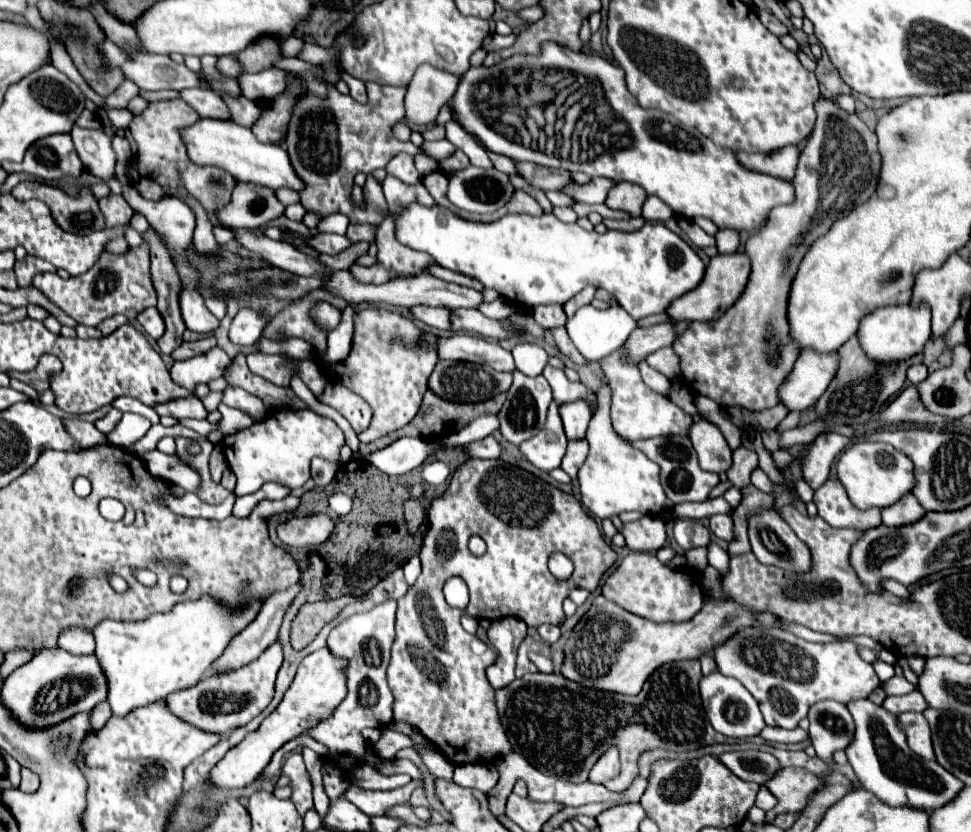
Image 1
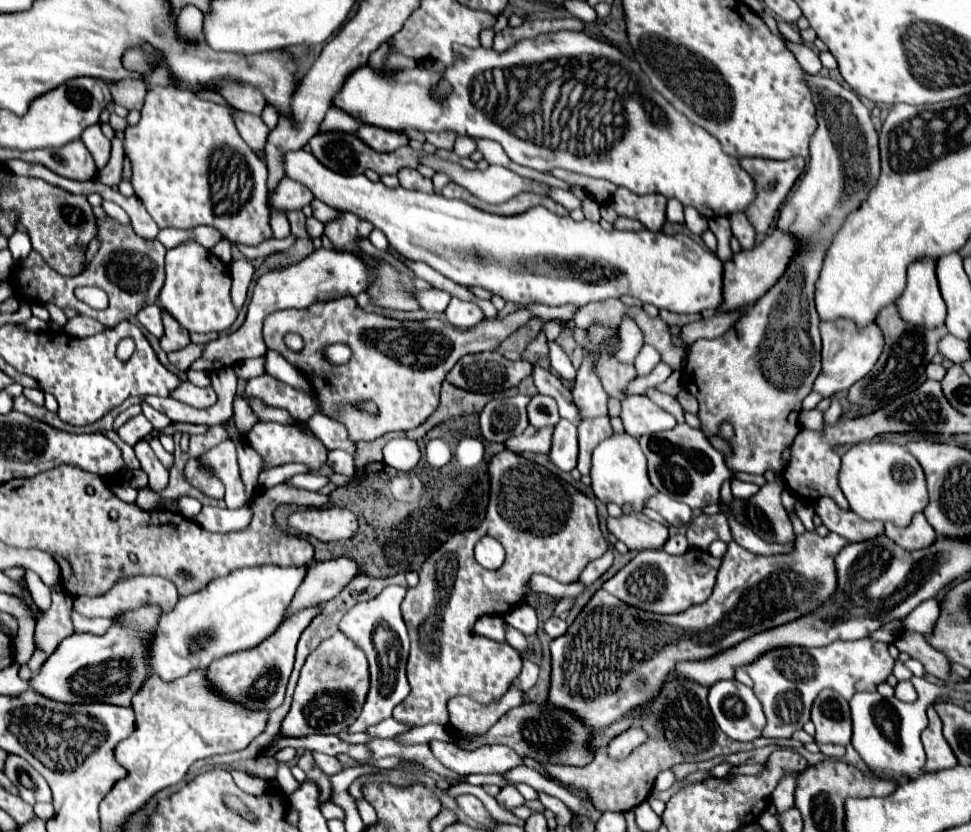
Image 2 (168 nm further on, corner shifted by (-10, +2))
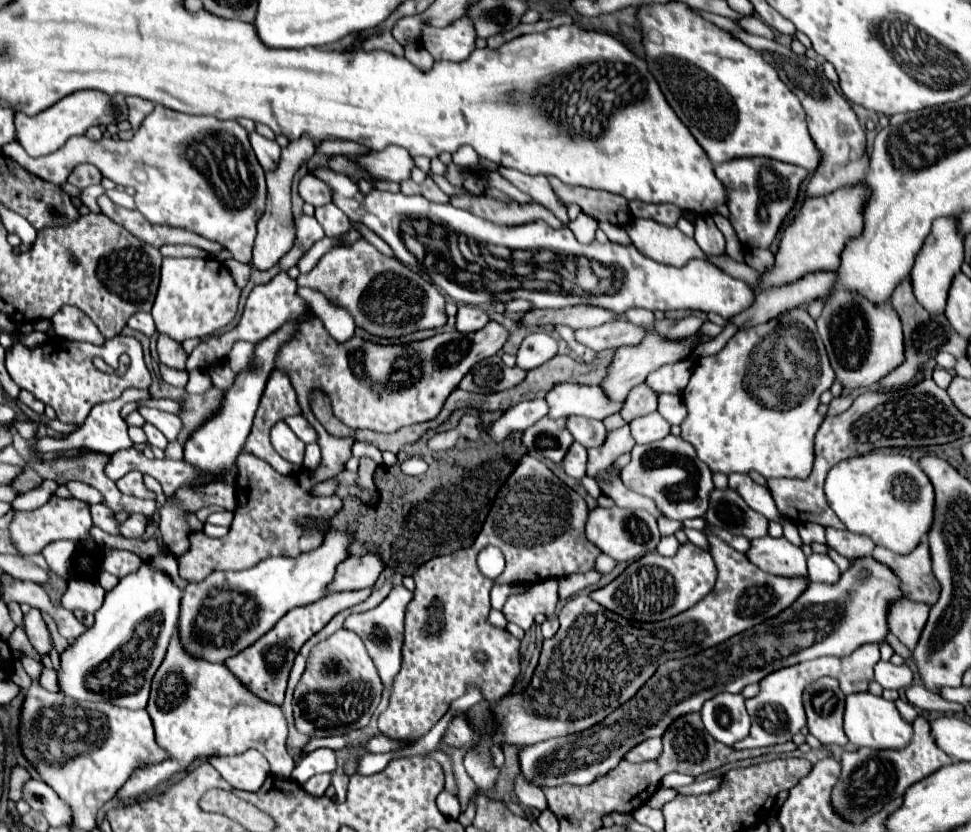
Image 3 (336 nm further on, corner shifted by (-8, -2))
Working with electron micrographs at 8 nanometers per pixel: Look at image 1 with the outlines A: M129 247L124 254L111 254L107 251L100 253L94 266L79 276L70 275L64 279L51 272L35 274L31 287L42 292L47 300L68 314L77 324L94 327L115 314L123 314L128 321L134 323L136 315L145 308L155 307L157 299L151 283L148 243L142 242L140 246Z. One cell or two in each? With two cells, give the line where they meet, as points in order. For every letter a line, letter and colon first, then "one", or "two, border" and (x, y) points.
A: one

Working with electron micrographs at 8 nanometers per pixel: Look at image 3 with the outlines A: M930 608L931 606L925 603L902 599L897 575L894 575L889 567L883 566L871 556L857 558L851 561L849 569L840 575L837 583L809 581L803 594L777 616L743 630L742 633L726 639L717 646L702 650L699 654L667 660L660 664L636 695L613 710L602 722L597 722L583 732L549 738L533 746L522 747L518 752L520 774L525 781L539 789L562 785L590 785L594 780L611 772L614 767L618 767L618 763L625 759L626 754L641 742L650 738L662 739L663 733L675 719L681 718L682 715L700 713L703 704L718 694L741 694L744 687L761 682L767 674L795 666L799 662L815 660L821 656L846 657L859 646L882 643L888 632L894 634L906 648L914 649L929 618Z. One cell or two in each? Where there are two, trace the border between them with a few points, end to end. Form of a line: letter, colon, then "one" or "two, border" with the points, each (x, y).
A: two, border (901, 599), (895, 600), (888, 607), (888, 611), (885, 614), (889, 631)

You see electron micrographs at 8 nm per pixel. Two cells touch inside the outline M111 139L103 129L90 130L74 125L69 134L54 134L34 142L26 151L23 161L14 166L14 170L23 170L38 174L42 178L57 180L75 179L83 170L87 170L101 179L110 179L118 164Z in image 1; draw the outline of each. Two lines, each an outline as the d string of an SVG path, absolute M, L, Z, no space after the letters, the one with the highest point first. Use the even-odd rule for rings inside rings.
M74 125L69 136L87 172L101 179L110 179L114 175L114 168L118 164L116 153L112 148L112 138L103 129L90 130Z
M54 134L37 140L29 146L23 161L19 163L14 166L14 170L31 172L47 179L75 179L85 170L82 161L79 160L79 156L75 152L75 146L69 134Z

